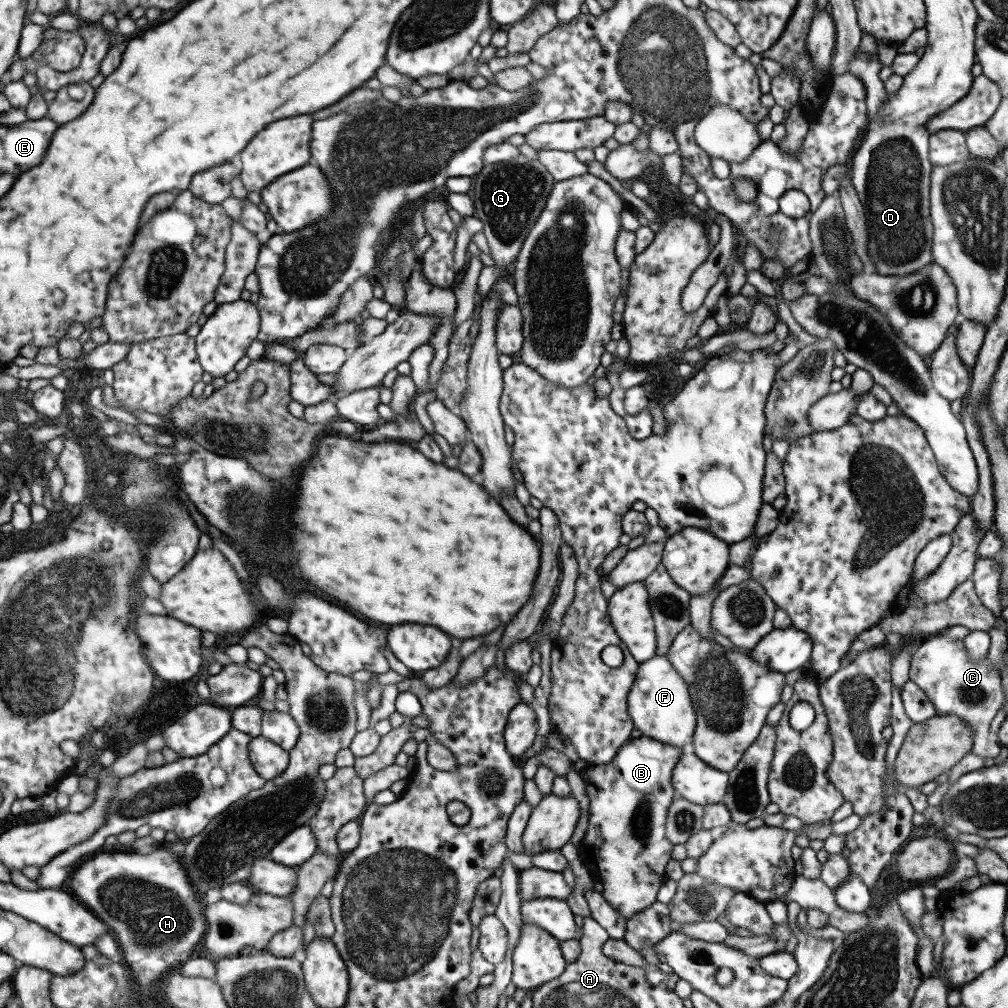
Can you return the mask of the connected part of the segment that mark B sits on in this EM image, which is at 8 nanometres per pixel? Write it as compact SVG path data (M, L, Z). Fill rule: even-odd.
M640 736L637 738L628 738L626 742L617 749L617 752L611 759L611 762L608 762L607 764L587 765L586 769L584 769L580 774L580 778L584 784L585 794L589 799L589 804L587 804L587 814L589 820L587 822L587 830L584 832L584 835L580 840L580 848L590 868L597 873L597 878L600 880L599 884L601 882L602 897L611 905L611 908L614 908L623 918L625 918L625 920L627 920L630 916L633 916L633 913L639 912L640 910L651 906L651 904L656 901L658 888L666 879L665 864L671 860L672 844L664 835L665 818L667 817L668 806L675 798L674 788L671 786L671 773L676 761L683 752L684 749L672 747L670 744L657 742L649 737Z

